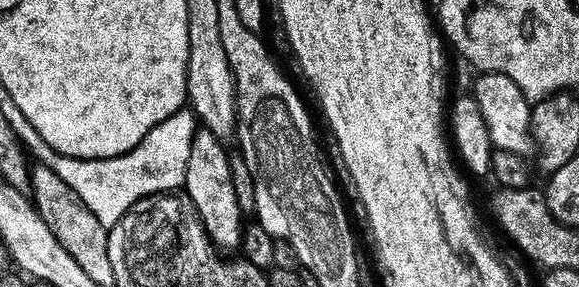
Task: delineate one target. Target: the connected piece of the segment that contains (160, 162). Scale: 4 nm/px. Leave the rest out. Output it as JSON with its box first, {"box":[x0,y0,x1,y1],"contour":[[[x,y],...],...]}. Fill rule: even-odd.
{"box":[45,109,196,229],"contour":[[[183,109],[160,121],[128,153],[111,159],[73,159],[48,149],[45,166],[53,167],[54,172],[62,176],[65,183],[78,194],[85,207],[100,220],[107,229],[119,223],[128,213],[128,209],[136,200],[145,195],[174,193],[185,184],[188,169],[188,153],[192,149],[192,141],[196,130],[196,116],[193,110]]]}

